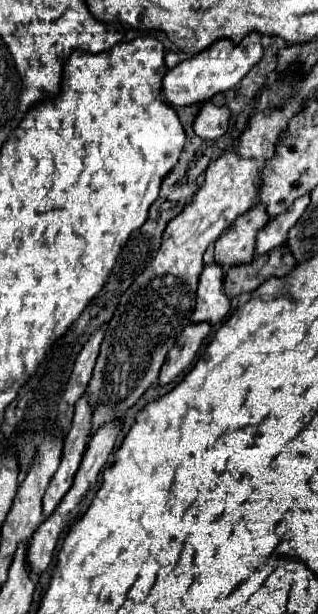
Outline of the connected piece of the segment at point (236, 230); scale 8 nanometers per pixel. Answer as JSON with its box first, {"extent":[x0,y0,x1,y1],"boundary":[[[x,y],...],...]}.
{"extent":[214,202,270,266],"boundary":[[[262,202],[252,206],[240,216],[240,220],[234,220],[234,224],[216,240],[214,260],[222,266],[248,264],[248,260],[252,260],[254,256],[256,234],[266,226],[268,220],[270,216]]]}

